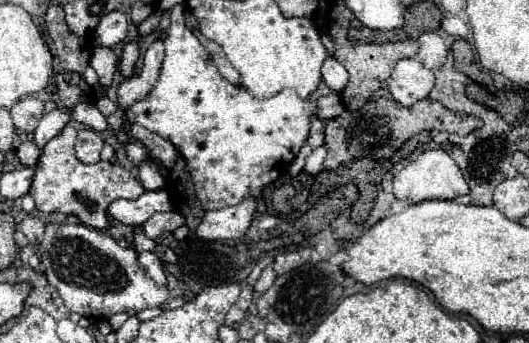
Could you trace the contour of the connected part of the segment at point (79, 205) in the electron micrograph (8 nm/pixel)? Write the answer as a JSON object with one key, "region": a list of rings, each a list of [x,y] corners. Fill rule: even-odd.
{"region":[[[64,128],[56,138],[52,138],[44,148],[42,156],[36,166],[34,182],[30,188],[32,198],[36,200],[36,208],[42,212],[62,212],[78,216],[86,226],[92,228],[106,228],[106,208],[110,202],[118,198],[136,200],[144,194],[140,180],[126,168],[114,166],[110,162],[96,162],[96,164],[82,164],[76,158],[76,150],[72,144],[72,132],[76,128]]]}

